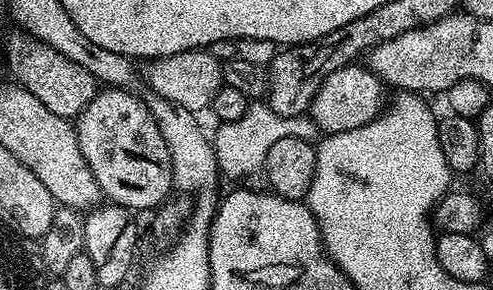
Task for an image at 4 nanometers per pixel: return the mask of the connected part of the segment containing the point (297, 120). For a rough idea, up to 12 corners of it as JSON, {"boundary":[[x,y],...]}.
{"boundary":[[250,103],[211,133],[217,168],[260,174],[279,139],[316,142],[308,116]]}

